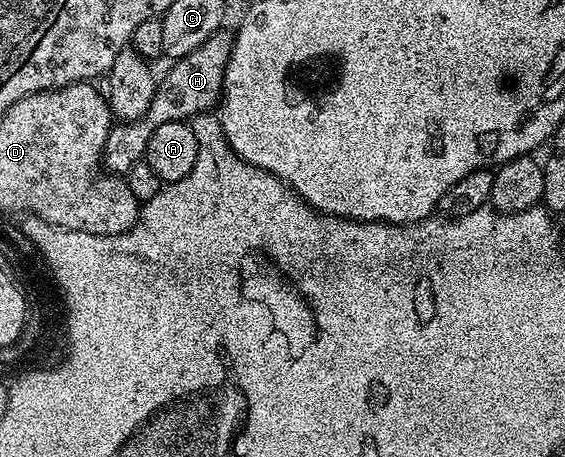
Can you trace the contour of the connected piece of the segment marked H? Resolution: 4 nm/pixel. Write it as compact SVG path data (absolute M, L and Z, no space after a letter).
M229 30L212 33L200 49L192 49L183 59L169 64L170 72L158 79L158 88L152 97L152 105L138 119L118 121L111 126L108 141L102 154L103 168L111 175L125 177L132 165L143 162L148 137L160 125L168 121L190 121L194 116L209 112L219 106L222 97L222 82L226 76L226 66L234 48L234 37Z

